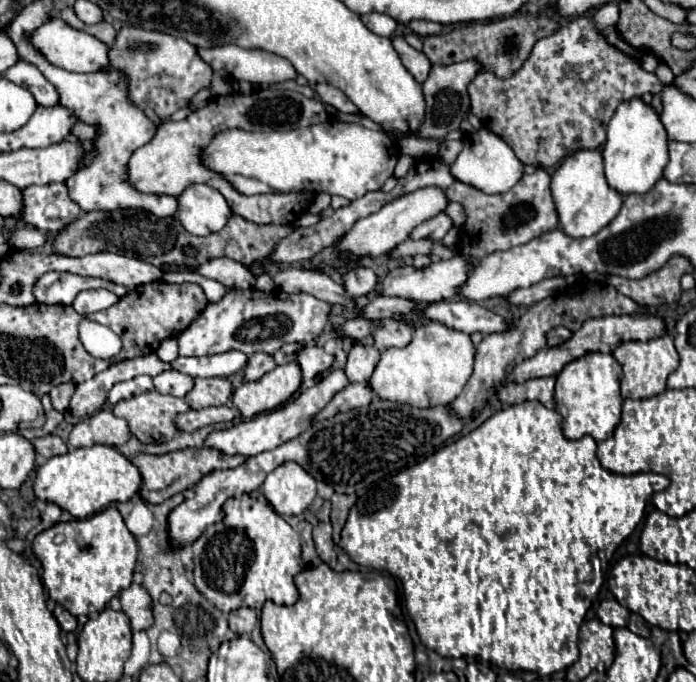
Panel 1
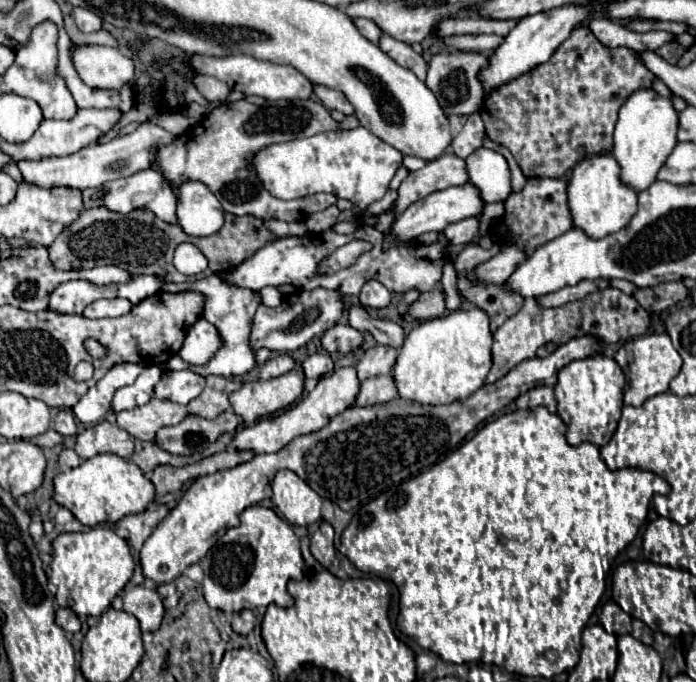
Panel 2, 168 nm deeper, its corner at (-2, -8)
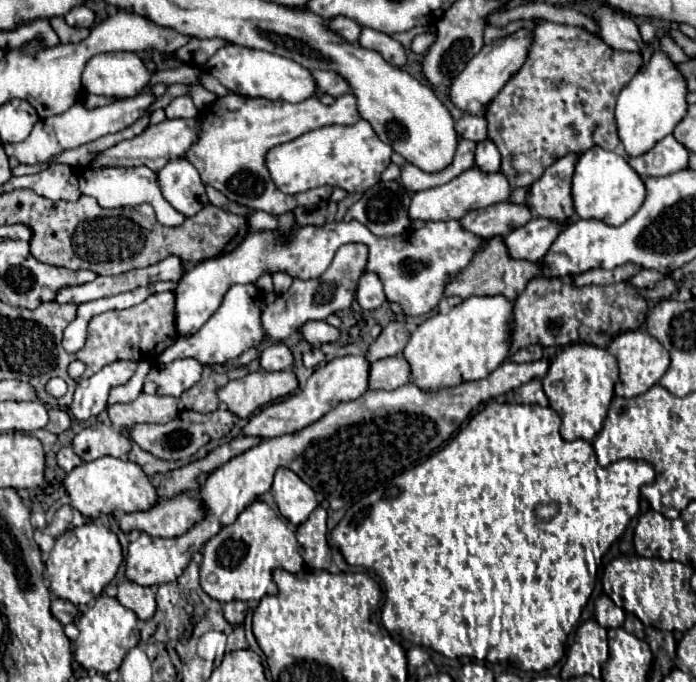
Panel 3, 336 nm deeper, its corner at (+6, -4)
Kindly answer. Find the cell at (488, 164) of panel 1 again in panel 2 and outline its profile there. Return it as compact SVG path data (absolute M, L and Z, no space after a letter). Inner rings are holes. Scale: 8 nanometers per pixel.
M480 147L466 159L470 183L476 185L486 203L504 201L510 195L510 169L502 153Z

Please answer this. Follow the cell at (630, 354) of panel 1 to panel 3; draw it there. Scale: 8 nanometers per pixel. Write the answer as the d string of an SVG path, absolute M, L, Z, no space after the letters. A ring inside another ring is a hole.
M626 331L620 337L614 337L614 341L608 345L608 351L616 357L619 367L619 379L615 384L615 396L626 399L636 397L640 393L646 393L650 387L654 387L662 375L666 373L670 365L668 351L660 345L656 337L652 337L646 331Z

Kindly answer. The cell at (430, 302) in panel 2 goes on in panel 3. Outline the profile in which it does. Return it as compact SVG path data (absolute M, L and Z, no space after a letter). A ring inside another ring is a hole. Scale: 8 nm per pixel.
M492 237L492 239L486 239L482 243L482 249L472 257L470 265L464 267L446 287L444 287L444 297L460 297L460 299L468 299L472 295L478 295L478 297L494 297L494 295L504 295L506 299L514 301L522 289L526 287L526 283L534 277L540 275L540 269L538 269L538 263L530 263L530 261L518 261L518 259L512 259L506 251L506 245L504 245L504 239L502 237Z

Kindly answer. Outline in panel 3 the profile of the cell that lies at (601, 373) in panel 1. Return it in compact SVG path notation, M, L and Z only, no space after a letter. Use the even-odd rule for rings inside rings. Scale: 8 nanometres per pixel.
M576 343L566 347L552 359L548 373L542 379L542 385L550 407L562 419L560 435L566 441L574 439L592 441L596 437L596 433L602 429L604 417L614 397L616 381L618 381L616 359L606 349L600 349L596 345Z

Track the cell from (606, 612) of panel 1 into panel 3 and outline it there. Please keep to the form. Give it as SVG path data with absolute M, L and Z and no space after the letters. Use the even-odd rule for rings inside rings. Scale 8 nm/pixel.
M602 595L594 601L594 617L606 629L622 627L622 623L624 623L624 611L620 607L616 607L608 595Z

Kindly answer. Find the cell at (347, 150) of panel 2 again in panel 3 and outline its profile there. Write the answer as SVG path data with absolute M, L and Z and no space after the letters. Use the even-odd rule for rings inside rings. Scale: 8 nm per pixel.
M368 121L356 125L328 125L308 131L284 145L276 145L266 155L272 181L282 193L302 193L314 187L332 185L348 193L364 193L380 181L382 171L390 165L392 147L382 143Z

